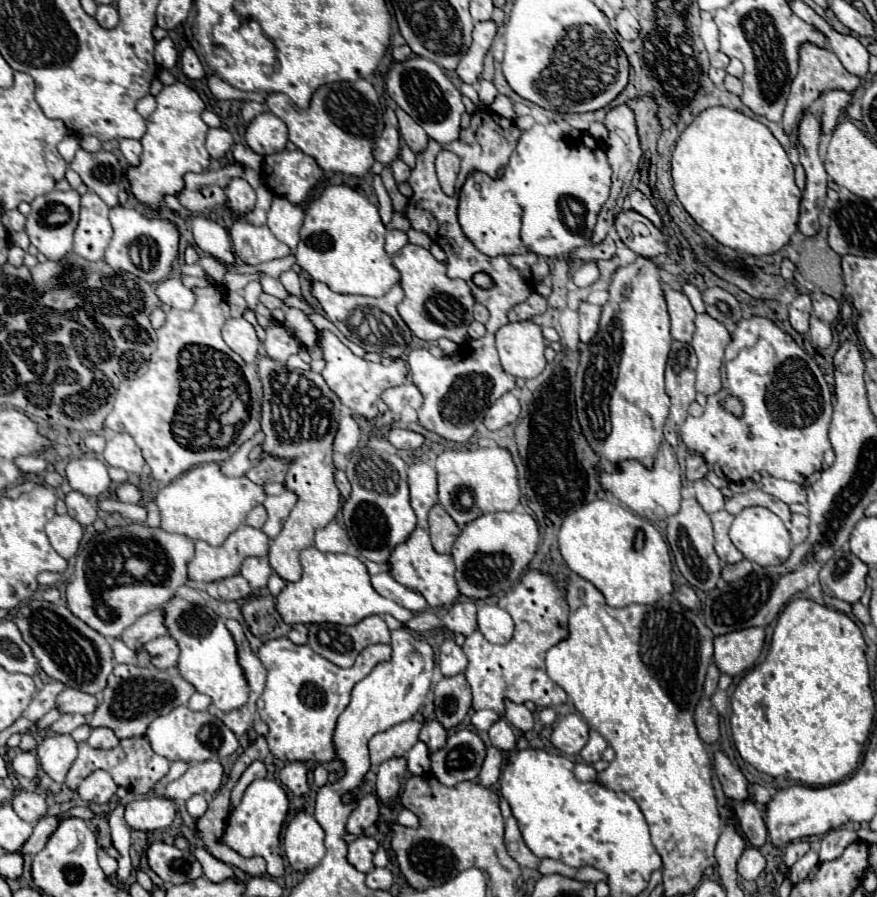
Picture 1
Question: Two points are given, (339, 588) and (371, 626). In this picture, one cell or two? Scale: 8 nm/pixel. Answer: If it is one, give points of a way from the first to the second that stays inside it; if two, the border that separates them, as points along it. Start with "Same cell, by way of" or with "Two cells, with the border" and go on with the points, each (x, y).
Two cells, with the border (307, 625), (313, 623), (334, 623), (339, 625), (353, 626), (359, 623), (359, 621), (365, 619), (365, 617), (371, 615), (381, 615)

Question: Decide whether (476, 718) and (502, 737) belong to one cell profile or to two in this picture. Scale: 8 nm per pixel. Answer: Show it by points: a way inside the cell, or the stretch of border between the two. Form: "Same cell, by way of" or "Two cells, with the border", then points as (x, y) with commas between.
Two cells, with the border (488, 732), (488, 730), (491, 728), (491, 725), (495, 723), (496, 720), (499, 720), (502, 716)

